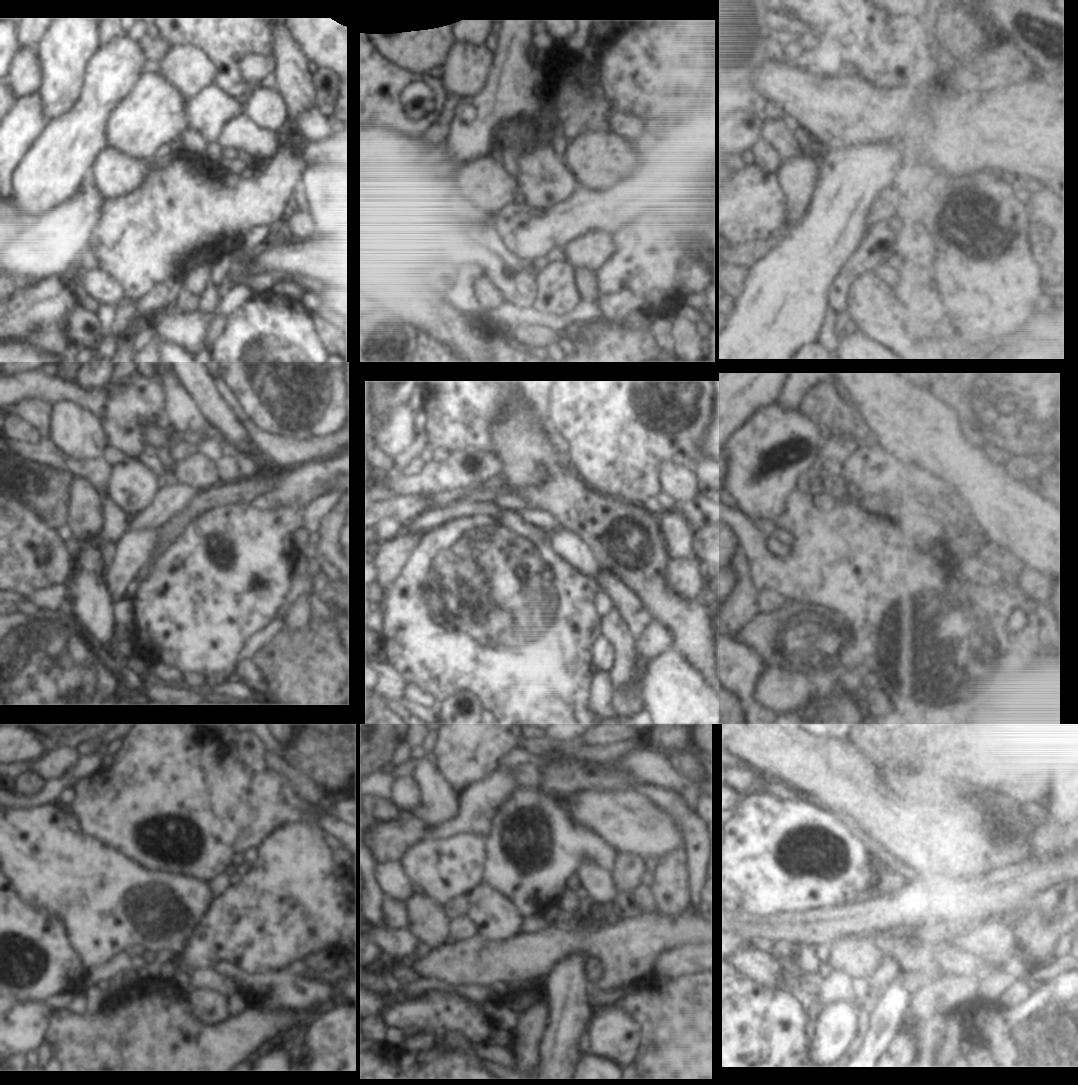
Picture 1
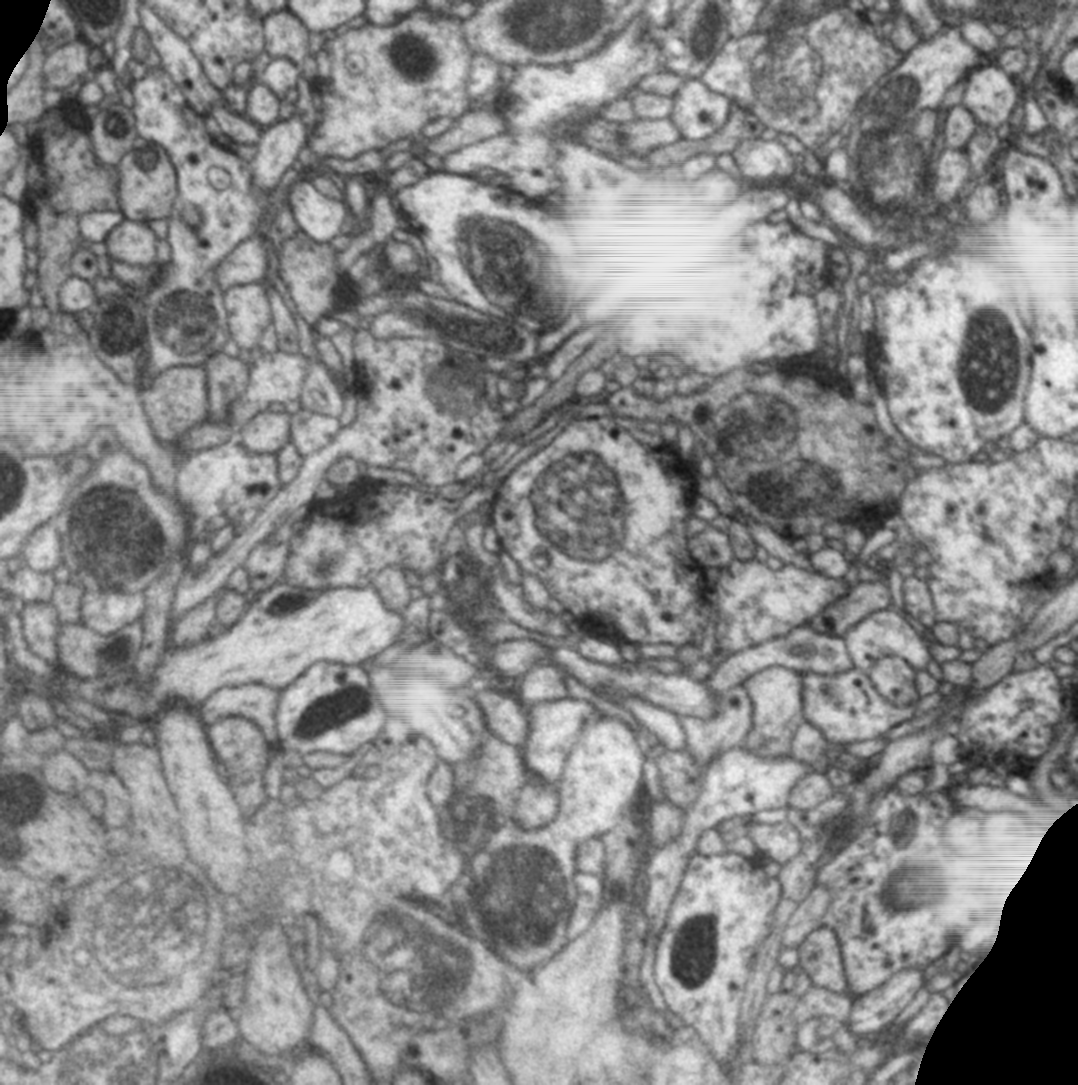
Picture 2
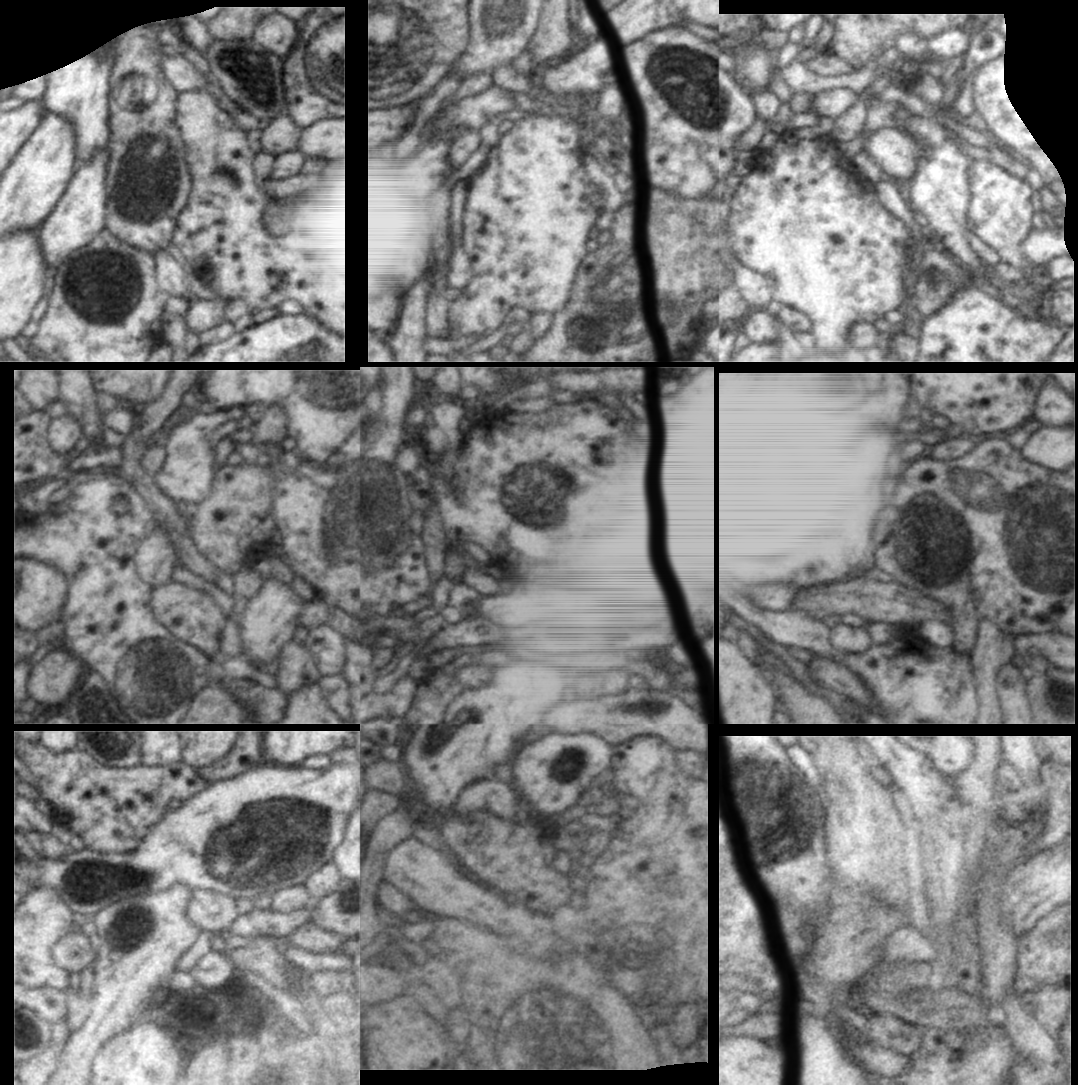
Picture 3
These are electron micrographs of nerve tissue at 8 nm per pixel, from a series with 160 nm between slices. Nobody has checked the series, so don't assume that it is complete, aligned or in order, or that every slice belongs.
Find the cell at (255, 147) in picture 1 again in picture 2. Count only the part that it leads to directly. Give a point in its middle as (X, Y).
(281, 74)

